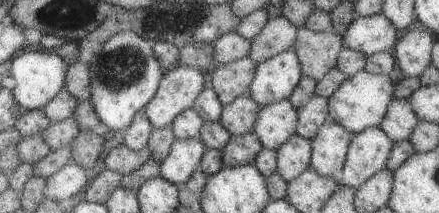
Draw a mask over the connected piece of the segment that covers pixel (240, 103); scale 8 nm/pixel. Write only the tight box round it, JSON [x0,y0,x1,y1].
[218,93,260,135]

